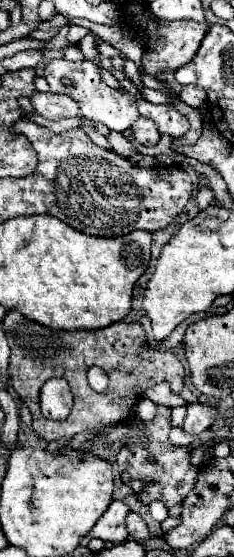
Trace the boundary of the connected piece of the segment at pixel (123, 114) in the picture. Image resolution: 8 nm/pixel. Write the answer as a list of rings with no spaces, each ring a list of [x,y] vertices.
[[[52,60],[52,62],[48,62],[48,66],[44,70],[44,78],[50,84],[50,92],[66,94],[72,100],[76,100],[82,116],[92,122],[102,122],[108,128],[130,128],[132,122],[140,116],[138,106],[136,106],[136,98],[130,92],[110,88],[102,80],[100,68],[90,60],[82,60],[82,62]]]

